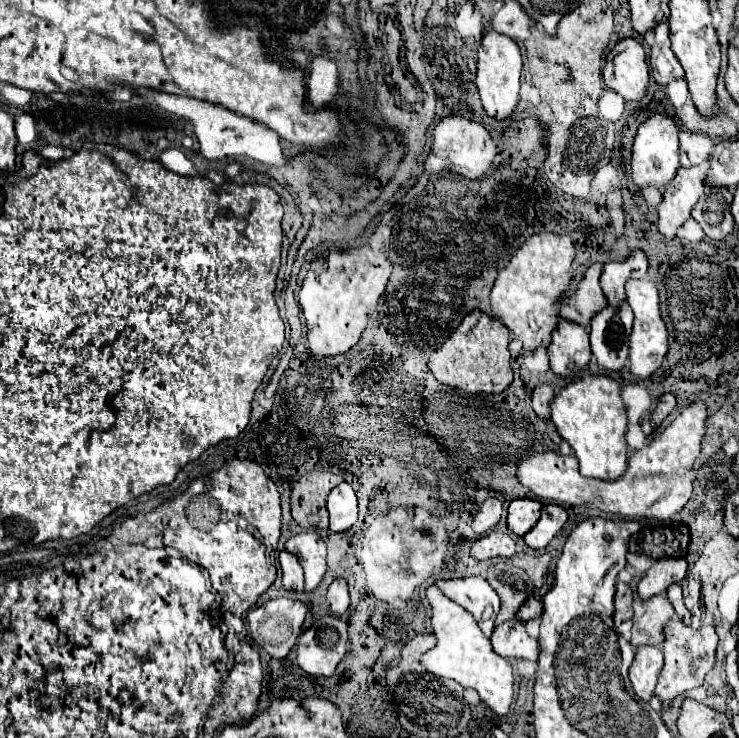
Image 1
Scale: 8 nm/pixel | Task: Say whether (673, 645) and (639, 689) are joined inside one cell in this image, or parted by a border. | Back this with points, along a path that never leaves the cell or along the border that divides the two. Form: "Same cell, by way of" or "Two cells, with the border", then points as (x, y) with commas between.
Two cells, with the border (655, 694), (658, 675), (660, 674), (660, 671), (663, 667), (663, 651), (661, 646)

